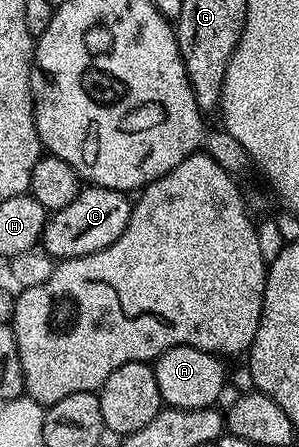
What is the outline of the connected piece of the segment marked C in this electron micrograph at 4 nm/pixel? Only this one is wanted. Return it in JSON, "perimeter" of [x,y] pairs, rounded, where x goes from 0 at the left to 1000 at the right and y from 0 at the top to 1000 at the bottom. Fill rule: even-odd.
{"perimeter":[[[338,414],[271,421],[234,463],[184,470],[151,492],[144,564],[177,579],[224,579],[301,570],[314,562],[341,562],[341,553],[368,553],[368,544],[381,544],[381,535],[421,517],[421,499],[441,479],[445,452],[415,441],[425,438],[405,425],[358,423]]]}

